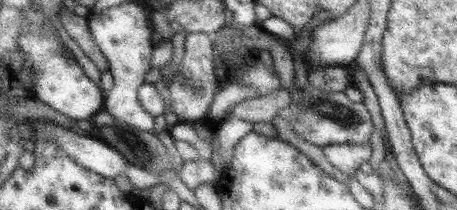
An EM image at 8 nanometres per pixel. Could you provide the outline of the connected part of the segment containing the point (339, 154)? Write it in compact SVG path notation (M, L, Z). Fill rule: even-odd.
M333 144L322 147L323 153L334 167L354 175L356 169L361 169L371 157L371 145Z

